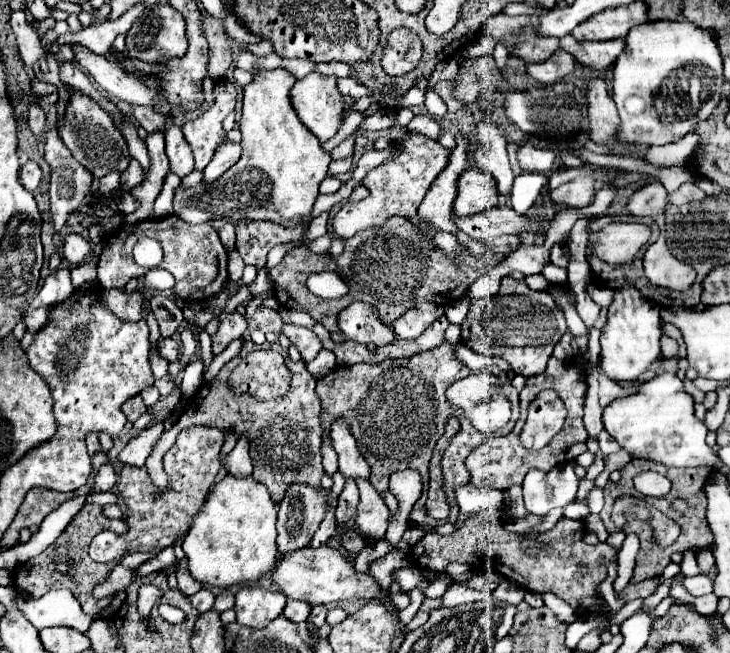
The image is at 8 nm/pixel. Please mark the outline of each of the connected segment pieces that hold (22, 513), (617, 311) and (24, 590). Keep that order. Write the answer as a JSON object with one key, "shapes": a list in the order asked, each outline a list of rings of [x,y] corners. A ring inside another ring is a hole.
{"shapes":[[[[87,486],[77,490],[77,492],[57,492],[57,490],[47,490],[47,488],[31,488],[23,500],[23,504],[19,506],[19,512],[15,516],[15,520],[11,522],[9,530],[5,532],[1,546],[9,548],[15,546],[17,542],[17,534],[21,528],[35,528],[41,524],[41,520],[53,512],[57,506],[61,506],[65,500],[71,500],[75,496],[81,496],[87,492]]],[[[623,286],[621,290],[615,290],[615,300],[609,306],[607,322],[601,330],[599,368],[615,382],[635,382],[659,358],[659,338],[659,306],[653,306],[643,294],[637,294],[633,286]]],[[[85,504],[77,516],[73,518],[73,522],[69,522],[69,526],[63,530],[63,534],[41,554],[29,558],[27,562],[23,562],[17,570],[15,570],[15,576],[13,576],[13,584],[17,588],[17,592],[21,594],[27,594],[31,598],[41,598],[45,592],[49,592],[51,588],[69,588],[75,598],[79,600],[81,608],[85,614],[89,616],[97,616],[103,608],[109,606],[109,600],[111,598],[103,598],[103,600],[95,600],[91,596],[91,590],[95,584],[99,584],[101,580],[105,580],[107,572],[117,564],[115,560],[109,562],[109,564],[97,564],[89,558],[87,550],[89,550],[89,544],[93,540],[93,536],[101,530],[107,530],[107,528],[127,528],[125,522],[121,520],[109,520],[101,514],[101,506],[99,504]]]]}

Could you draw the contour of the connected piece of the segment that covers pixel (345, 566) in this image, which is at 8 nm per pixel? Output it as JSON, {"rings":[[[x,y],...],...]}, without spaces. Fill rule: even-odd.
{"rings":[[[321,546],[321,548],[299,548],[283,554],[277,560],[277,566],[271,572],[271,580],[281,588],[287,598],[303,600],[311,606],[315,604],[331,604],[347,598],[379,598],[385,604],[391,604],[387,594],[379,588],[379,584],[369,574],[357,574],[353,566],[333,548]]]}

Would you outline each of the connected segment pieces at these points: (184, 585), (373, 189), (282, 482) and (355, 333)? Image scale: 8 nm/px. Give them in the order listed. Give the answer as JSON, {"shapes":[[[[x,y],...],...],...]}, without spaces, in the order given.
{"shapes":[[[[183,558],[179,564],[177,564],[177,580],[179,580],[179,588],[185,596],[191,596],[195,592],[199,592],[203,588],[201,582],[197,582],[189,570],[187,570],[187,558]]],[[[407,134],[403,140],[399,140],[401,150],[389,158],[387,162],[379,164],[373,168],[365,178],[363,186],[369,190],[369,196],[359,202],[347,202],[343,208],[335,214],[333,218],[333,230],[339,238],[347,240],[359,230],[367,228],[381,228],[389,218],[393,216],[403,216],[403,218],[413,218],[417,214],[417,208],[429,190],[431,182],[437,178],[437,174],[447,166],[451,150],[441,146],[437,140],[431,140],[423,134]]],[[[251,340],[245,342],[243,352],[239,356],[235,356],[231,362],[227,362],[219,374],[203,384],[197,394],[193,394],[193,398],[187,400],[183,414],[177,418],[177,422],[173,424],[171,430],[163,432],[163,436],[157,440],[151,456],[147,458],[147,470],[149,476],[153,478],[153,482],[157,482],[159,488],[169,486],[169,478],[165,478],[163,474],[163,442],[175,442],[177,434],[191,426],[191,424],[203,424],[203,426],[215,426],[219,430],[227,430],[227,428],[235,428],[239,436],[249,436],[251,442],[251,458],[253,458],[253,478],[263,482],[271,494],[271,498],[275,502],[279,502],[285,496],[285,488],[291,482],[309,482],[313,486],[321,486],[321,476],[323,476],[323,466],[321,466],[321,424],[319,412],[321,412],[321,400],[317,396],[307,396],[305,402],[301,402],[303,398],[297,398],[297,372],[307,372],[303,368],[303,362],[293,362],[289,356],[285,356],[285,364],[291,372],[291,388],[285,396],[279,396],[275,400],[269,402],[261,402],[251,394],[237,394],[231,390],[229,386],[229,376],[233,372],[233,368],[249,354],[255,350],[271,350],[277,348],[277,344],[253,344]]],[[[353,302],[351,306],[343,308],[339,312],[337,320],[339,330],[347,336],[347,340],[359,342],[359,344],[375,344],[383,346],[385,342],[393,342],[395,334],[389,326],[385,326],[377,314],[373,314],[371,306],[365,306],[363,302]]]]}

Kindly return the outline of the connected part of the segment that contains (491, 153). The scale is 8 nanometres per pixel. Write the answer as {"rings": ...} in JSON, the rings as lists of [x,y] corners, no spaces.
{"rings":[[[479,122],[471,132],[473,156],[477,168],[495,176],[499,194],[507,208],[511,208],[511,186],[513,186],[513,170],[507,158],[507,142],[501,136],[499,128],[493,122]]]}

